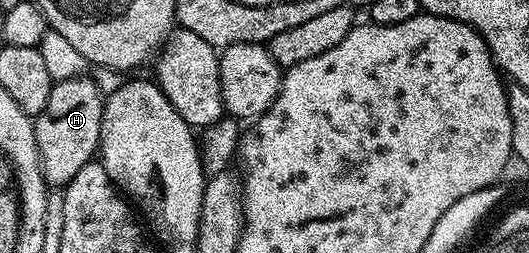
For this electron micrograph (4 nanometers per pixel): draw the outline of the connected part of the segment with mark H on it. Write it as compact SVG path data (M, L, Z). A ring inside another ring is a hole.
M89 76L53 83L47 108L43 108L43 112L36 115L33 124L41 171L50 187L67 187L79 168L94 161L101 145L104 111L103 93L101 94L100 88Z

